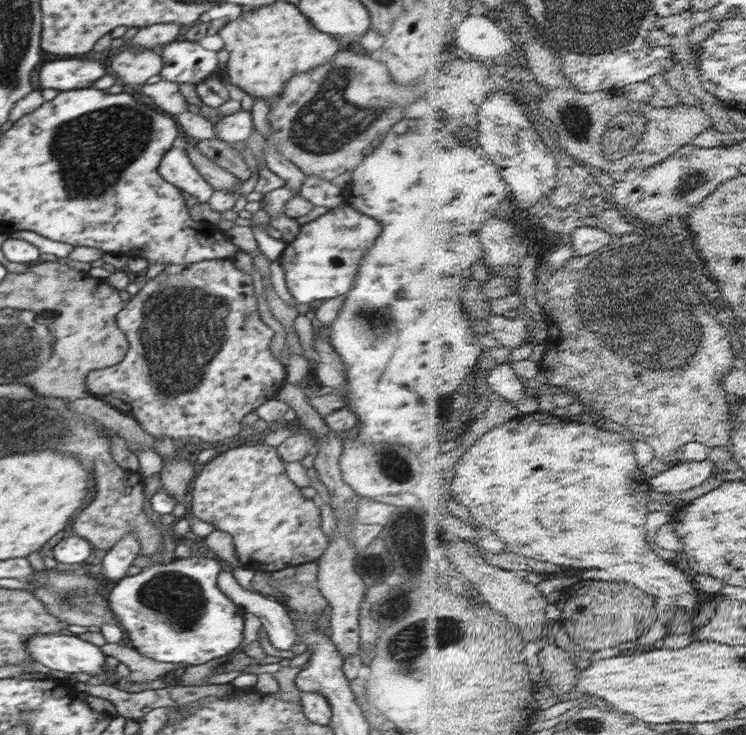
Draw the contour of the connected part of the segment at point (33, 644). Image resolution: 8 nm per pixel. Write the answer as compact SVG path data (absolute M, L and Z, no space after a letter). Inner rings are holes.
M39 634L26 642L27 651L34 661L60 672L89 673L107 679L103 649L82 640L77 635Z

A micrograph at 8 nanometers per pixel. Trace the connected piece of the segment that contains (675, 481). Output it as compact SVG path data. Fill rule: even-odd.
M713 460L688 461L672 466L651 479L653 490L663 493L680 493L702 486L718 472Z

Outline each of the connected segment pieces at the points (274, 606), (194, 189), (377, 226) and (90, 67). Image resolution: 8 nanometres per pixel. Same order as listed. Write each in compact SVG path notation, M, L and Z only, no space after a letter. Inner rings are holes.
M223 570L217 578L218 588L243 612L255 614L265 628L269 640L278 650L290 650L298 643L300 634L296 633L296 623L288 615L289 609L275 598L244 589L232 572Z
M183 144L179 149L171 148L166 152L157 169L164 180L181 191L192 194L200 203L208 202L214 192L213 186L202 178L202 175L190 162Z
M336 207L324 215L301 225L298 236L278 259L284 268L288 291L299 304L326 300L346 295L358 275L362 257L374 247L374 241L382 232L382 224L371 216L364 216L355 208Z
M53 60L43 64L38 72L38 82L42 89L52 90L92 90L92 82L106 74L104 66L96 60Z

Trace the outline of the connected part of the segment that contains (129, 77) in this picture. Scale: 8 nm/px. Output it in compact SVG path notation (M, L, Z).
M127 50L108 60L110 68L116 72L119 82L126 84L143 84L156 76L162 70L163 60L161 53L144 50L138 54Z

